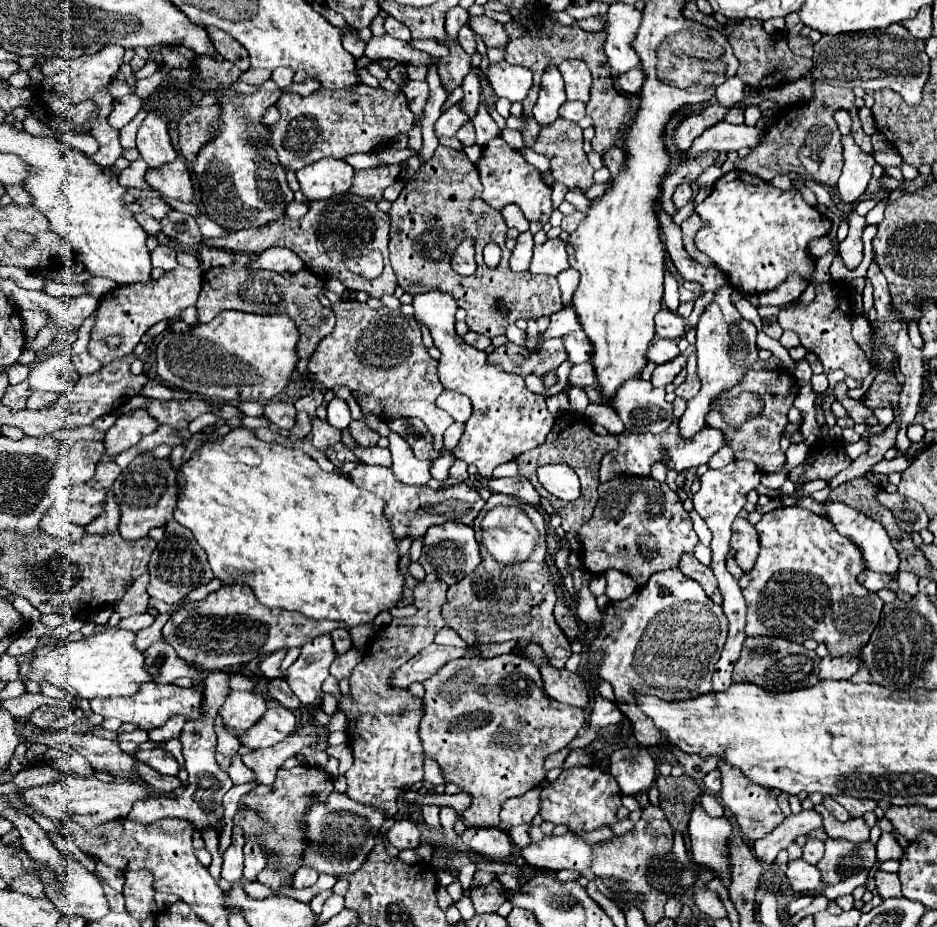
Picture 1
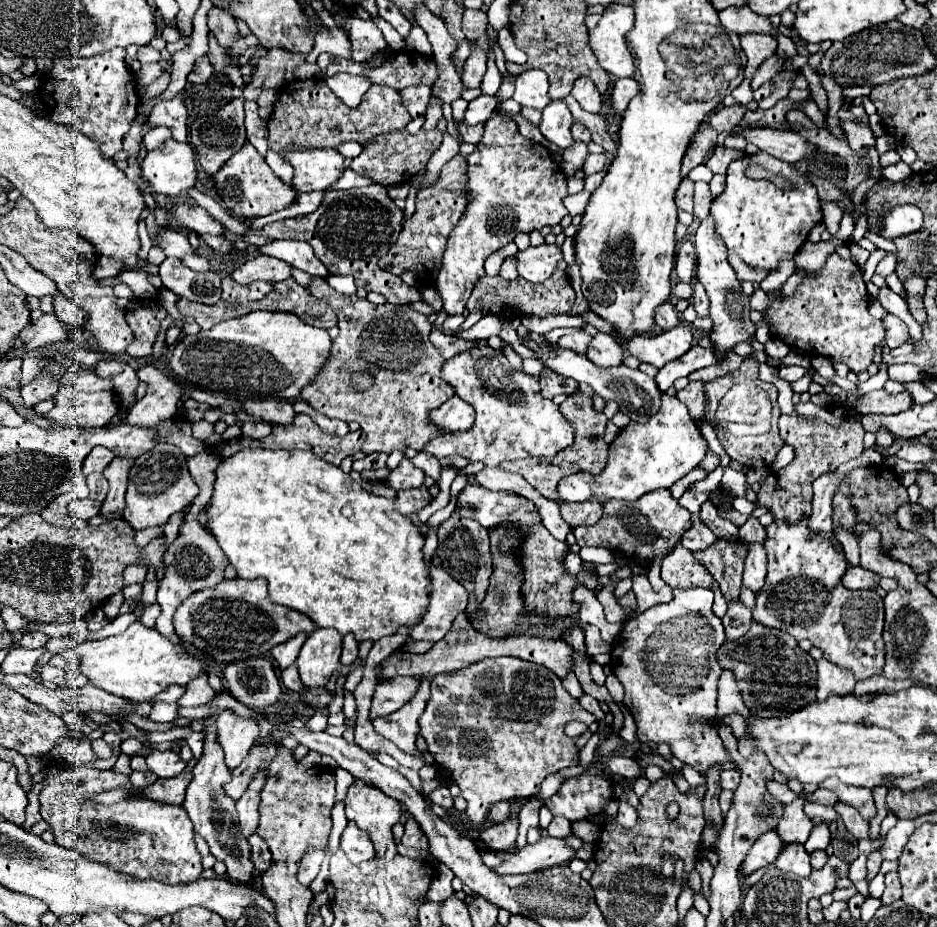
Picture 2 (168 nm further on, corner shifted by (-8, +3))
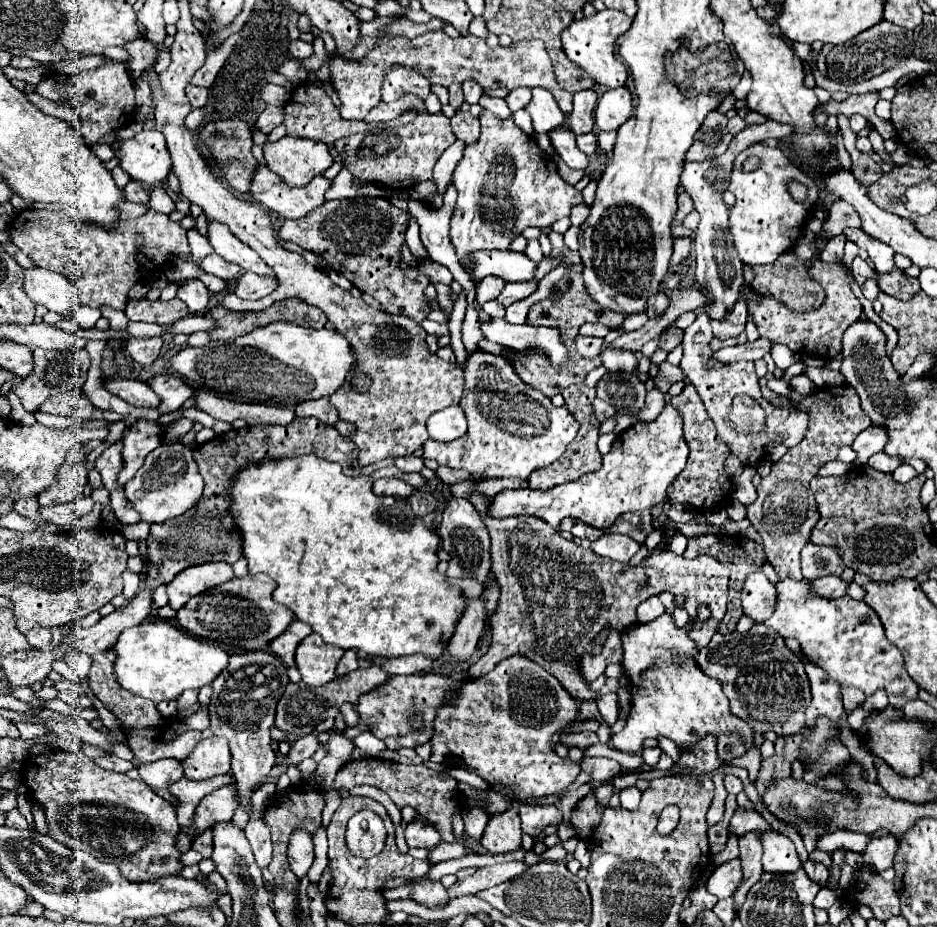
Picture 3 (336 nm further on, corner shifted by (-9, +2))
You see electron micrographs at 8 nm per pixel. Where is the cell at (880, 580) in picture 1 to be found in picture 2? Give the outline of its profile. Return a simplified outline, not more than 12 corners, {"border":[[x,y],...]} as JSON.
{"border":[[861,566],[849,568],[843,586],[875,590],[881,576]]}

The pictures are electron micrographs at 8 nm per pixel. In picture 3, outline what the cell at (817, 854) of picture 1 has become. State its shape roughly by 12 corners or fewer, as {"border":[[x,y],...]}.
{"border":[[808,859],[806,875],[826,887],[830,873],[822,863]]}

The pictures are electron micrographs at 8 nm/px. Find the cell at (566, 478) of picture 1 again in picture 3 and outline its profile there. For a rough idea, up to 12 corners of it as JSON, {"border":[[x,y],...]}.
{"border":[[670,403],[620,433],[600,469],[504,489],[488,515],[610,527],[666,499],[686,467]]}

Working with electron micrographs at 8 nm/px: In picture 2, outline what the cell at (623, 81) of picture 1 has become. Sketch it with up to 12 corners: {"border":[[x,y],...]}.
{"border":[[635,78],[615,80],[611,106],[623,114],[639,92]]}

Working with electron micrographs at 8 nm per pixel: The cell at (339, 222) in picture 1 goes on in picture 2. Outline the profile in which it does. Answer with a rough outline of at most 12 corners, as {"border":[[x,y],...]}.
{"border":[[379,184],[331,190],[313,214],[271,222],[329,274],[391,304],[421,300],[377,266],[403,222]]}

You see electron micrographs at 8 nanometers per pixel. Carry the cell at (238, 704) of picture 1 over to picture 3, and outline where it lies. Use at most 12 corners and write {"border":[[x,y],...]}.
{"border":[[200,741],[182,761],[192,781],[230,773],[228,741]]}

